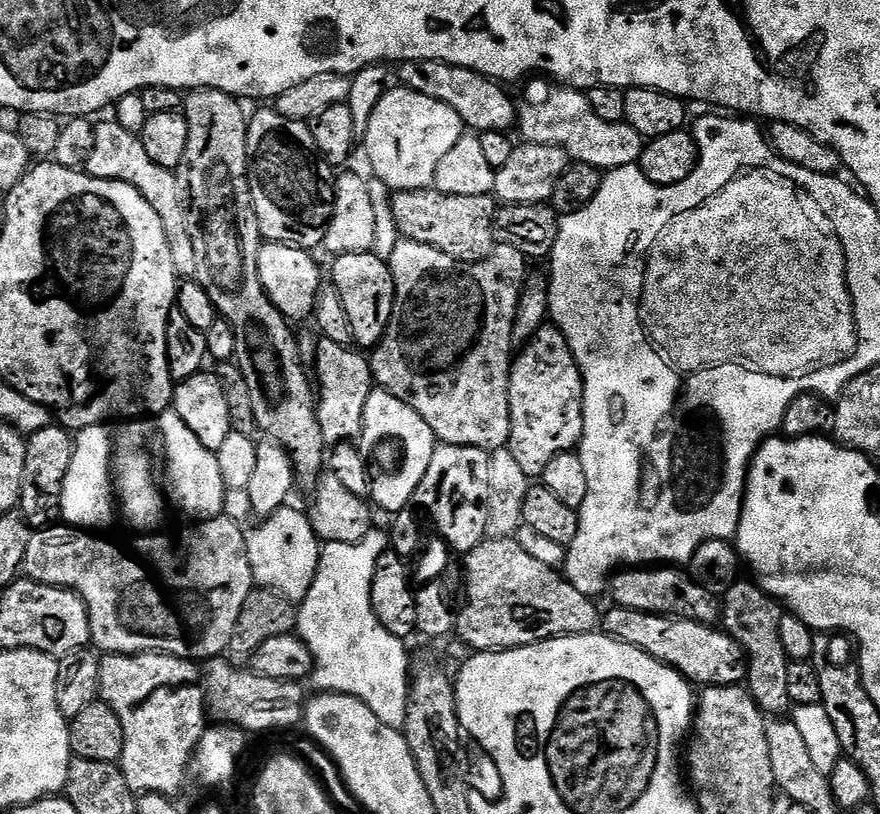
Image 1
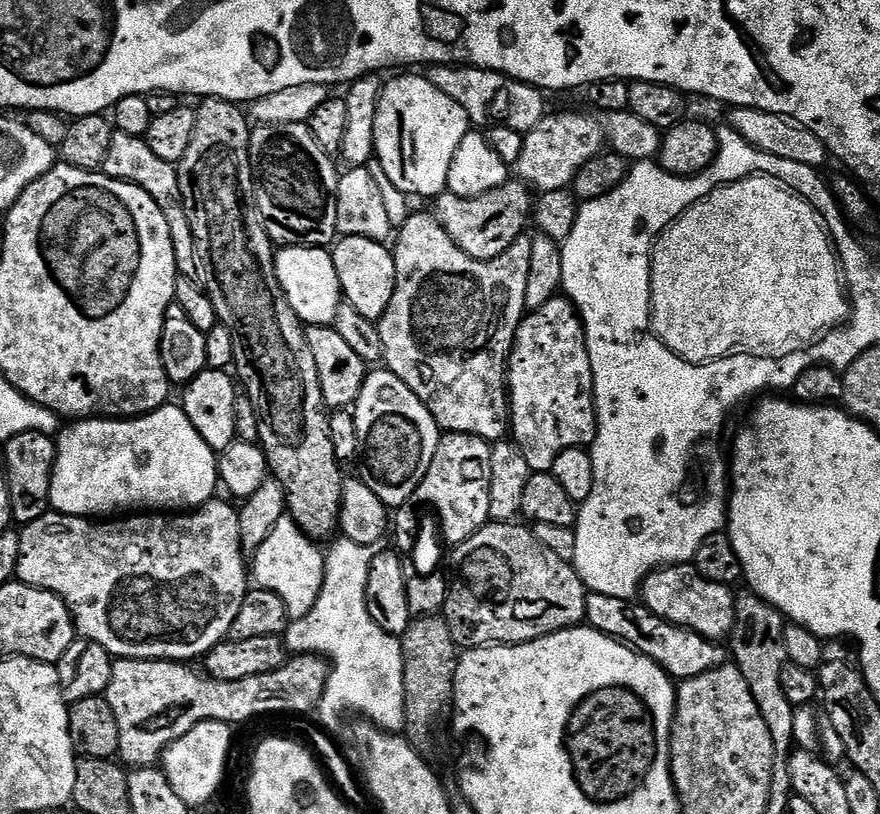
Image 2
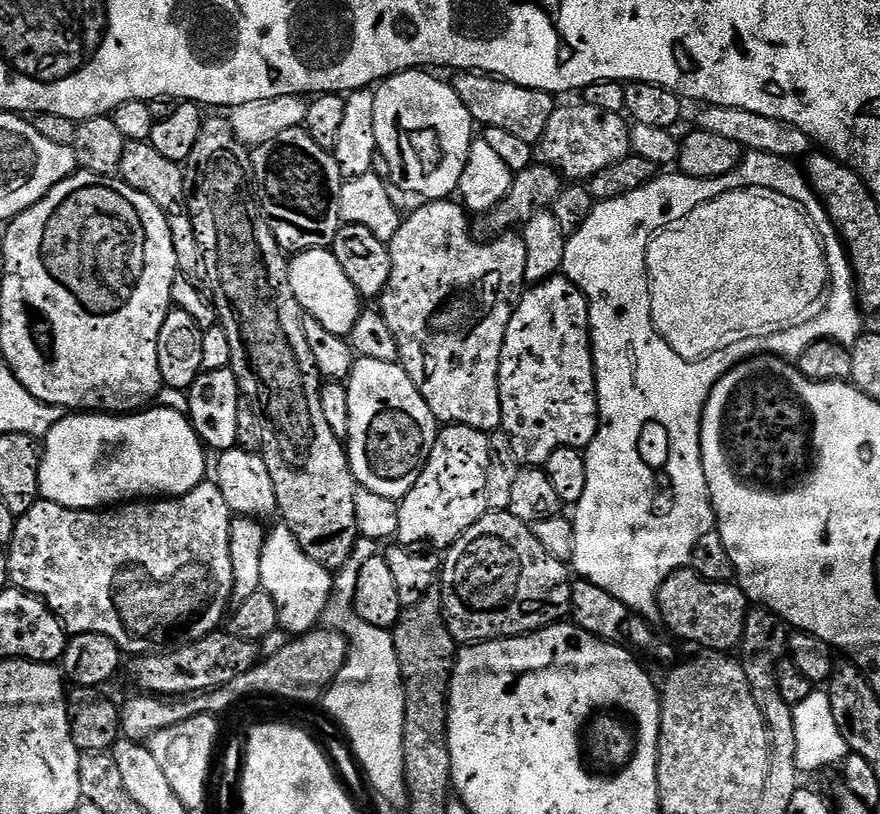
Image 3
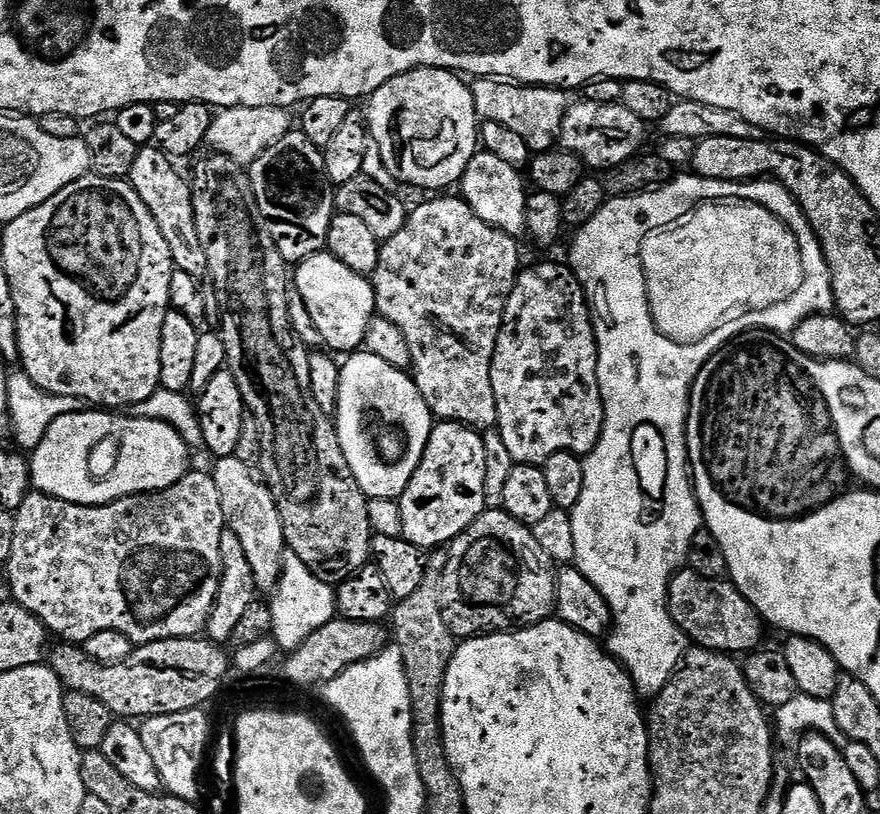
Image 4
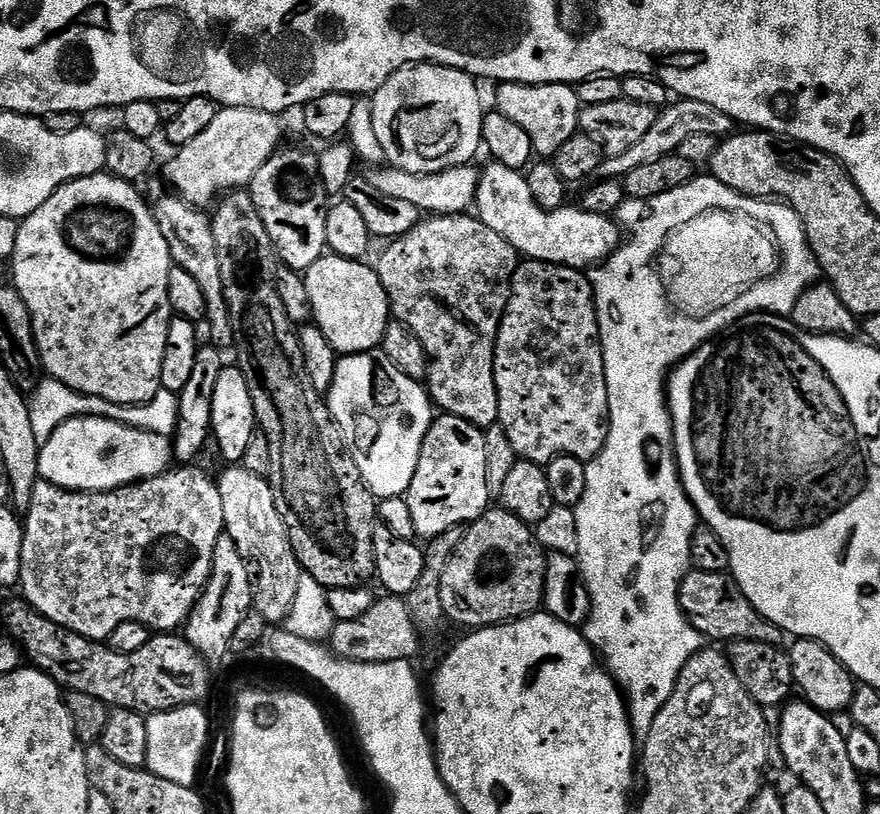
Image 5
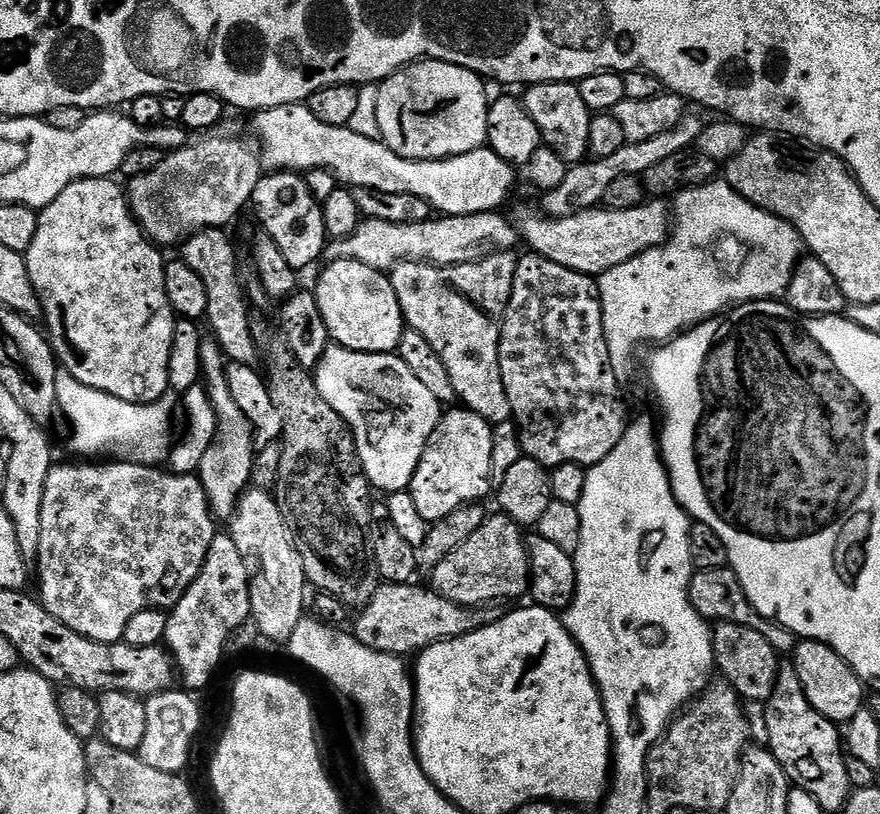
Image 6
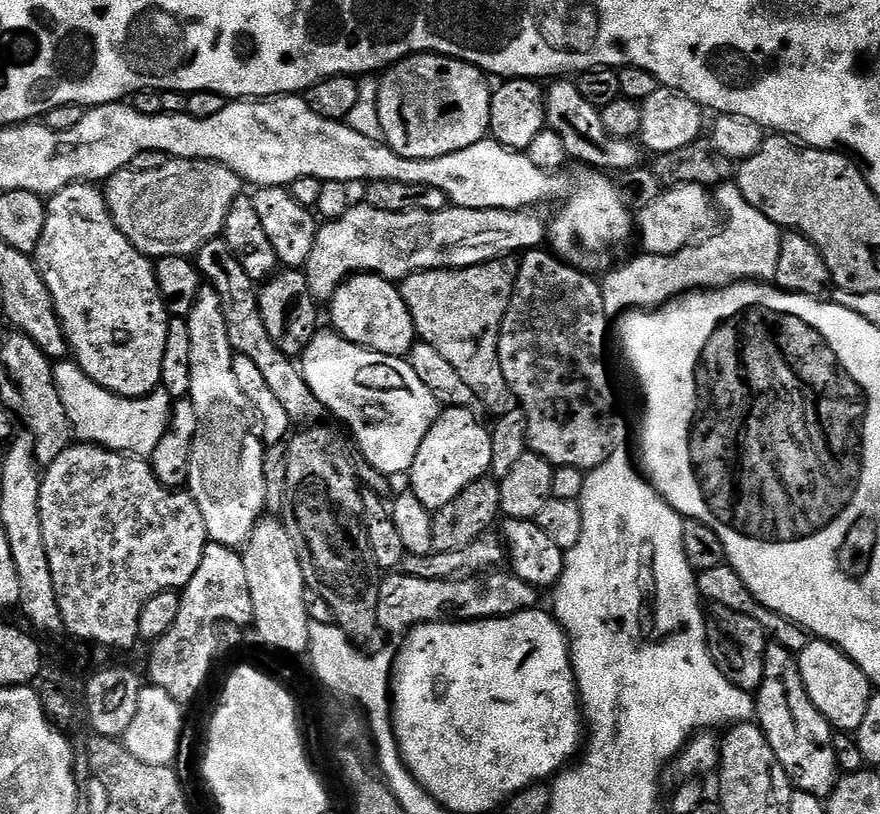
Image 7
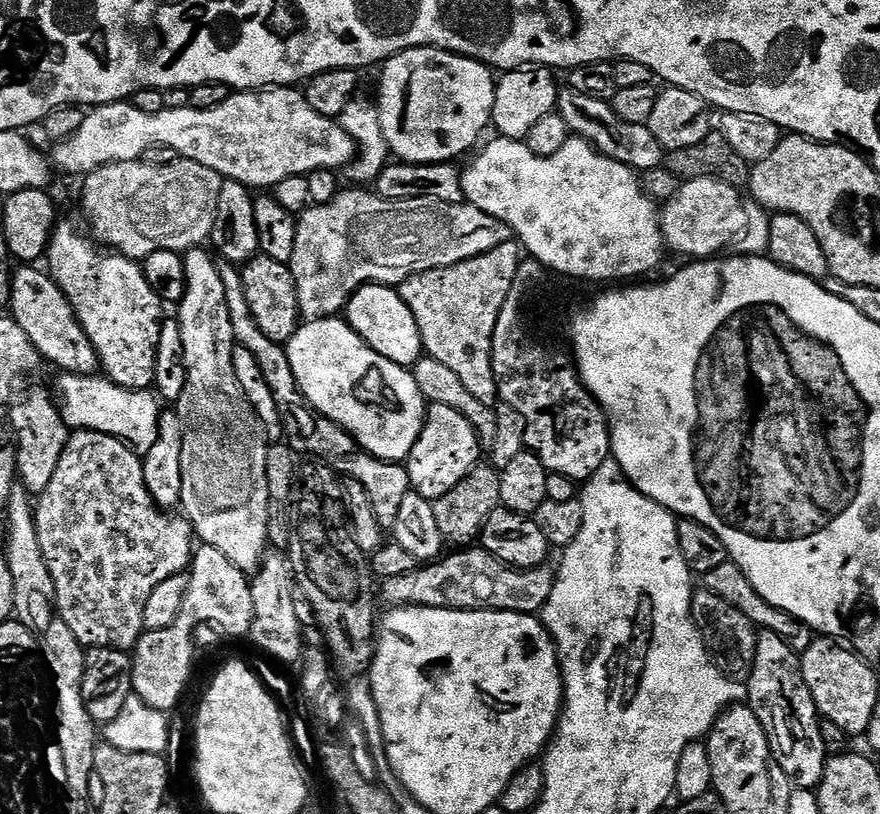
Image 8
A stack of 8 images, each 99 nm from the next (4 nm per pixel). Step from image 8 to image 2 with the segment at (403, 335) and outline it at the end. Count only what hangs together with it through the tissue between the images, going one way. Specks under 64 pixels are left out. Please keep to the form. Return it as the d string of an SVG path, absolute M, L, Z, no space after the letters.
M284 246L275 253L276 277L290 302L294 314L305 325L335 325L336 315L342 303L338 282L338 270L334 270L332 253L327 247Z

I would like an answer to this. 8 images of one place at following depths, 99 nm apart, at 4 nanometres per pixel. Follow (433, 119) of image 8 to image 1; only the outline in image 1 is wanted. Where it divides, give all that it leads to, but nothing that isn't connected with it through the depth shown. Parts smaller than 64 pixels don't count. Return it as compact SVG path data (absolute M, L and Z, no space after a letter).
M396 86L385 92L382 102L374 106L374 114L370 114L368 129L362 138L362 148L364 144L364 152L376 171L375 179L382 181L385 188L415 192L417 188L429 187L435 181L438 162L442 162L444 155L465 132L466 125L462 118L458 118L458 114L450 110L450 106L434 98L426 98L426 94L418 94L413 88Z

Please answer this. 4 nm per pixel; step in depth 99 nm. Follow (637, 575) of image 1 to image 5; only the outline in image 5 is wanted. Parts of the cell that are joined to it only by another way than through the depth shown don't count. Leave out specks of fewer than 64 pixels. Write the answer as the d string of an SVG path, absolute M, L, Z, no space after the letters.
M688 571L680 583L680 605L690 626L694 626L694 630L698 630L708 642L753 640L780 646L786 640L786 633L777 624L754 610L746 594L742 594L742 590L728 572Z

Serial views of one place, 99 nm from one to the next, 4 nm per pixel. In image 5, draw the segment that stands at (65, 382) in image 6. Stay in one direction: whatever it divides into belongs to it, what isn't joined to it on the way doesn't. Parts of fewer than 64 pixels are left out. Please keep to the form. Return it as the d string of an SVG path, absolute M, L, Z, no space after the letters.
M51 378L41 379L35 388L36 393L30 396L30 426L34 428L34 438L41 445L48 441L54 430L58 430L58 426L62 426L62 422L73 420L76 416L101 416L107 420L122 422L126 426L134 426L166 437L171 437L175 433L176 423L180 417L179 395L162 387L157 390L156 396L145 404L106 402L97 396L75 392L70 386Z

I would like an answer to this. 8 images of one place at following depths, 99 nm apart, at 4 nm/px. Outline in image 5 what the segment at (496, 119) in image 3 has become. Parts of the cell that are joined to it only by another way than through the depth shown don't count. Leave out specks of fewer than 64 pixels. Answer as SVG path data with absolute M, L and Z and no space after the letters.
M501 83L496 92L495 111L506 114L510 122L522 126L532 143L537 157L552 158L562 146L577 135L580 127L582 107L575 87L571 84L505 84Z

